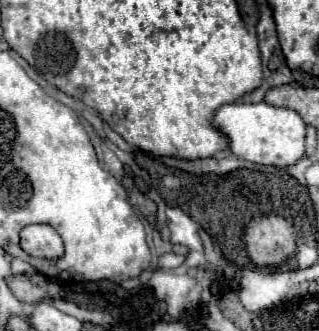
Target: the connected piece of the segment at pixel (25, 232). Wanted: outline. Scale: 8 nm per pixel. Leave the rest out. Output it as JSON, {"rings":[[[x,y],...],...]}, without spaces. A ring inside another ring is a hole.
{"rings":[[[29,224],[21,230],[21,248],[33,258],[55,260],[63,256],[63,240],[49,224]]]}

